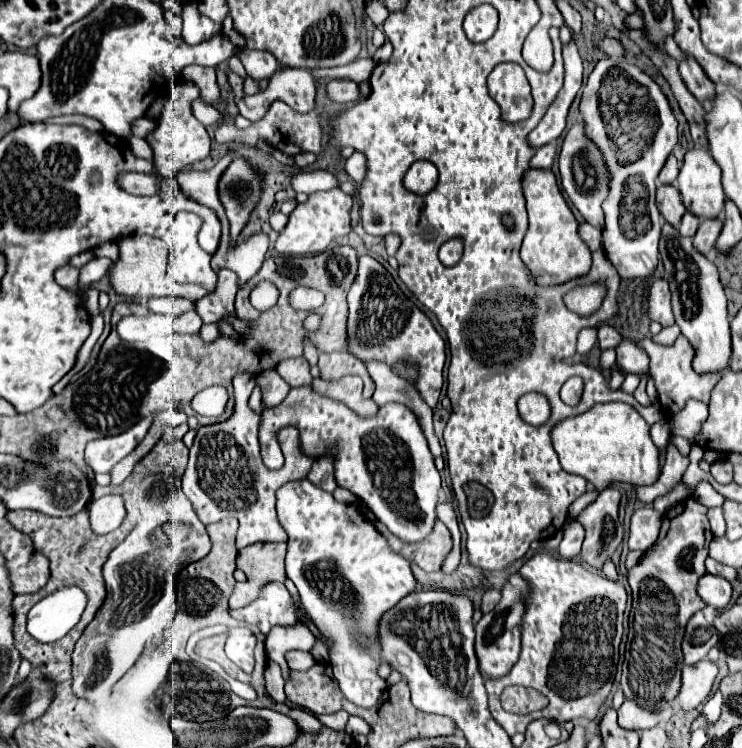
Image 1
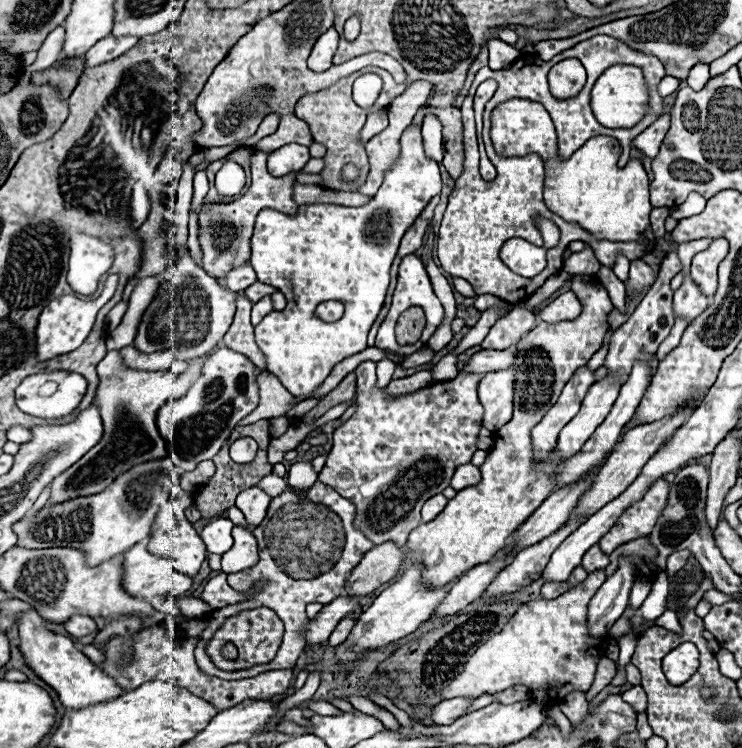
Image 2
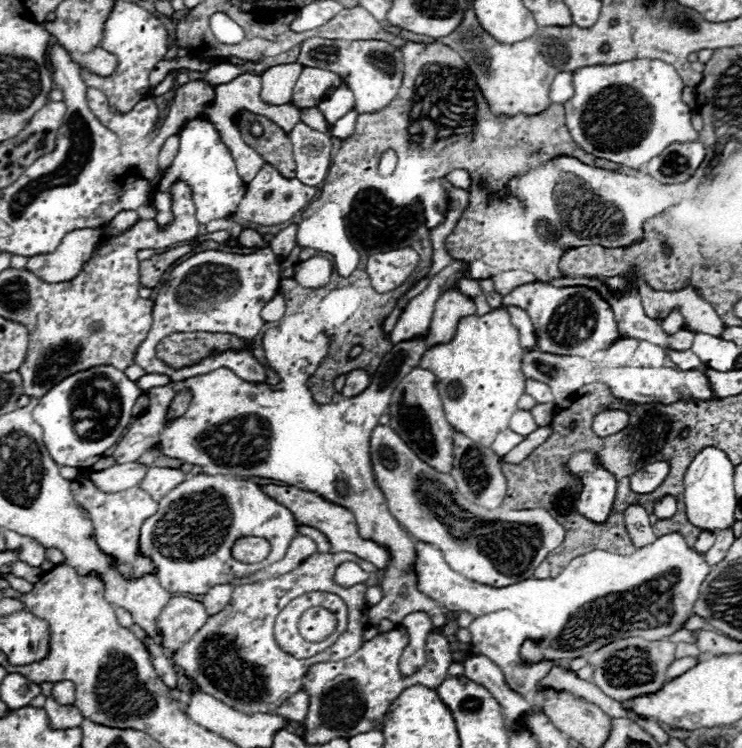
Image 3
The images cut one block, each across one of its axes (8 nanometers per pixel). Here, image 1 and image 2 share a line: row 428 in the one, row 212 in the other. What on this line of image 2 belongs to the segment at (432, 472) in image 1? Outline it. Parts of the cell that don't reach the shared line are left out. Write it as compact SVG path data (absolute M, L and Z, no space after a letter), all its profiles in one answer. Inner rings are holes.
M410 126L400 138L400 160L386 172L384 184L372 196L372 200L358 208L334 206L334 204L304 204L298 208L294 218L278 212L278 210L262 210L256 218L256 228L252 236L252 258L258 280L280 290L288 304L280 312L270 312L264 320L254 328L256 344L266 356L266 370L276 374L284 388L292 396L310 396L316 388L324 384L330 376L332 368L366 348L366 336L370 326L374 324L386 296L386 288L390 282L390 266L398 252L400 240L404 232L412 226L412 222L420 216L420 212L428 206L428 202L440 194L440 170L438 164L428 160L422 148L420 128ZM324 300L342 300L346 306L344 316L338 322L324 322L316 318L316 306Z

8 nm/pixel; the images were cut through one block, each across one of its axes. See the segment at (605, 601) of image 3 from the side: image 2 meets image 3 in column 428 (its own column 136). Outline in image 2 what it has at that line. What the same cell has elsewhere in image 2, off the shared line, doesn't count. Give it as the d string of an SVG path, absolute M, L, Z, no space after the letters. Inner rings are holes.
M142 540L140 544L132 546L128 552L122 554L122 588L136 598L184 594L192 586L192 578L178 574L168 564L168 560L150 554L146 550L146 544L148 540Z

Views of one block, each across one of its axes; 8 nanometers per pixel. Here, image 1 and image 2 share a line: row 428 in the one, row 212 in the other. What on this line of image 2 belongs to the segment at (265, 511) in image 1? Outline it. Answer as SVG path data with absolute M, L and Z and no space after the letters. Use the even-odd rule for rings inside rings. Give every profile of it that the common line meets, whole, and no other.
M256 146L250 148L250 164L252 164L252 184L248 192L234 200L234 202L214 202L214 204L202 204L198 212L200 222L200 250L202 250L202 268L218 280L220 286L226 288L226 282L222 280L232 268L244 266L250 262L250 238L254 230L256 214L264 208L274 208L278 212L284 212L288 216L294 216L298 210L298 204L292 200L294 192L294 176L296 172L288 172L286 176L274 178L266 170L266 158L270 152L256 150Z

